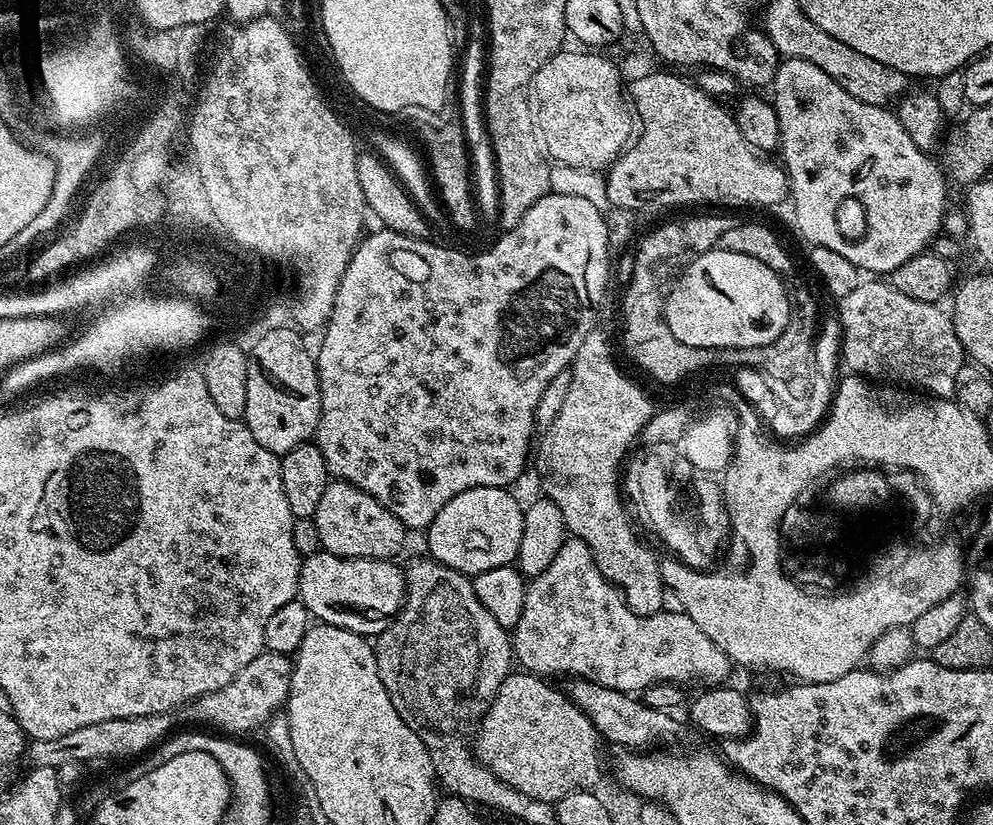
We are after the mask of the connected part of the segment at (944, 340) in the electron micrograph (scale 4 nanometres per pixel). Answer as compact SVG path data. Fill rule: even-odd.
M880 278L862 282L850 294L839 297L840 312L838 319L842 334L840 336L840 359L849 373L863 376L873 382L883 382L889 386L907 386L912 390L923 390L925 393L952 398L956 395L958 366L966 362L962 342L954 334L954 322L947 311L943 312L940 304L922 302L910 298L894 286Z

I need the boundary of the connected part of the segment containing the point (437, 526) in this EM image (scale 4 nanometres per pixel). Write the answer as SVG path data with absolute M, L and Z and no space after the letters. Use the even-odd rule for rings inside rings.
M478 486L450 498L426 529L427 555L469 578L482 570L494 570L494 566L512 564L522 542L524 508L510 493L508 488Z

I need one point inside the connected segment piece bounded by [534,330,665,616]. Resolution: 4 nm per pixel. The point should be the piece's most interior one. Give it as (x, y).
(578, 459)

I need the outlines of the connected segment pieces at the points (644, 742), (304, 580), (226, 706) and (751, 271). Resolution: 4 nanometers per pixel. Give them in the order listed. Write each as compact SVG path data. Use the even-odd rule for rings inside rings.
M576 678L571 684L570 695L574 706L578 706L578 710L590 718L607 743L609 740L612 744L621 744L624 750L648 750L653 746L672 746L680 736L680 724L672 717L671 711L652 708L631 692L619 692L598 682Z
M321 550L300 561L298 599L306 606L309 617L319 623L375 638L404 605L404 573L405 569L392 560L342 558Z
M259 652L254 662L246 662L225 688L185 704L183 715L204 724L213 724L216 727L213 729L228 734L244 734L240 732L248 732L251 728L263 729L288 703L293 663L293 657L283 652Z
M714 247L711 251L693 255L687 267L677 275L665 299L664 314L669 332L686 347L766 347L786 330L790 317L788 290L785 281L780 280L770 266L762 266L758 258L750 258L745 252Z

